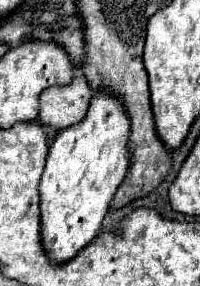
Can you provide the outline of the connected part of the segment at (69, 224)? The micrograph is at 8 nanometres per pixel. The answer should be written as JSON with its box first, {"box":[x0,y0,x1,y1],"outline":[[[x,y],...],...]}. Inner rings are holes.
{"box":[40,92,130,266],"outline":[[[96,92],[84,120],[64,128],[50,144],[40,180],[40,242],[50,264],[62,266],[98,236],[110,202],[130,166],[130,118],[122,100]]]}

